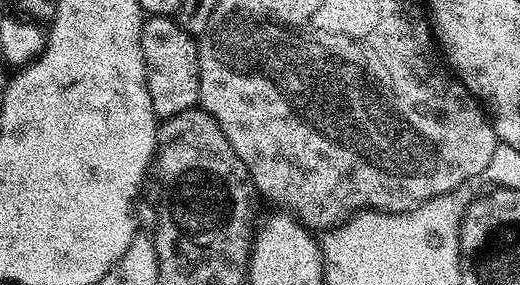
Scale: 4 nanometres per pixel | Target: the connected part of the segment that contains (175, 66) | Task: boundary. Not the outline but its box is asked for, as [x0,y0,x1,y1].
[140,16,200,121]

